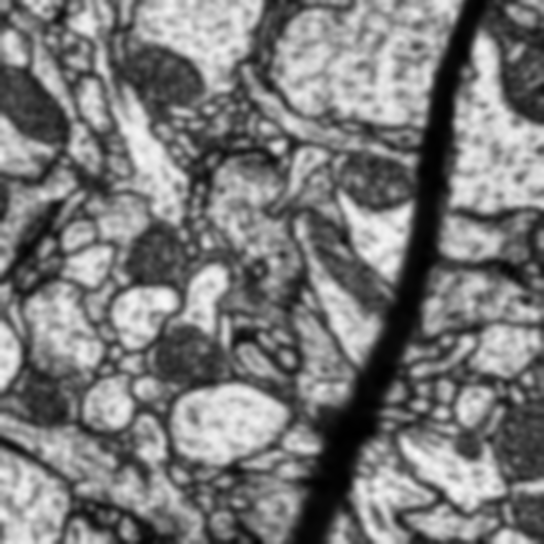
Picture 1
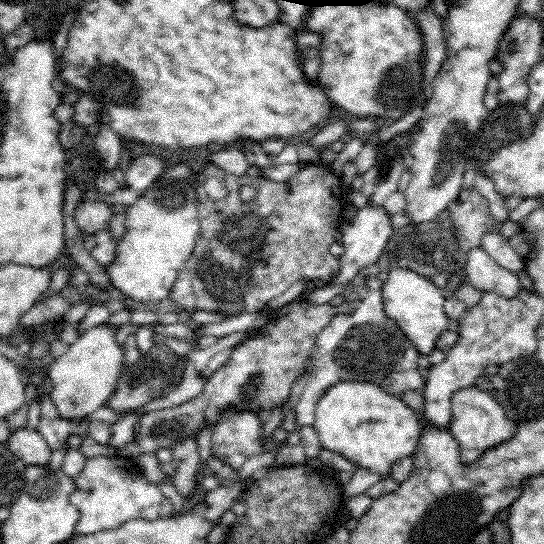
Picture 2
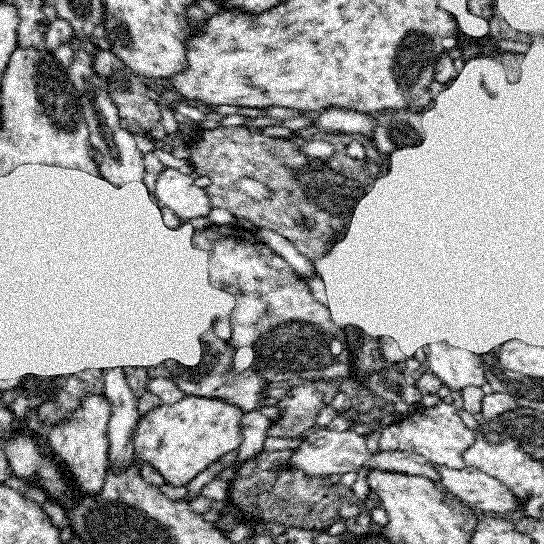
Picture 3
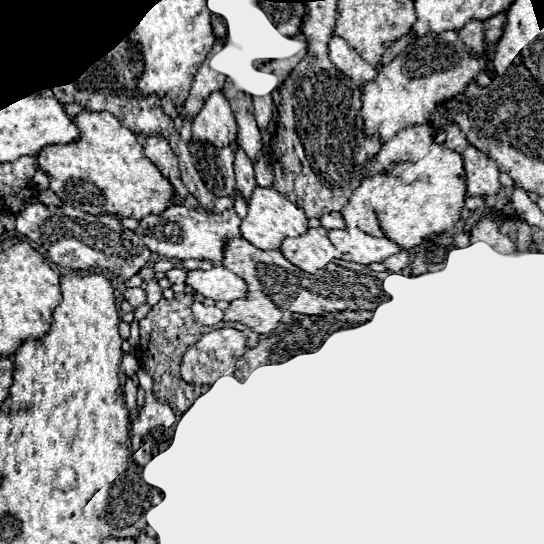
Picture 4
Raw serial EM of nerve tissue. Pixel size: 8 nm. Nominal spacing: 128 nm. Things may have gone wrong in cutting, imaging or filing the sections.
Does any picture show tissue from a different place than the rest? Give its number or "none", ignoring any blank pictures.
none

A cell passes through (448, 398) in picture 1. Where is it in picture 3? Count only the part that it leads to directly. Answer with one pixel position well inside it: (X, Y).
(471, 396)

